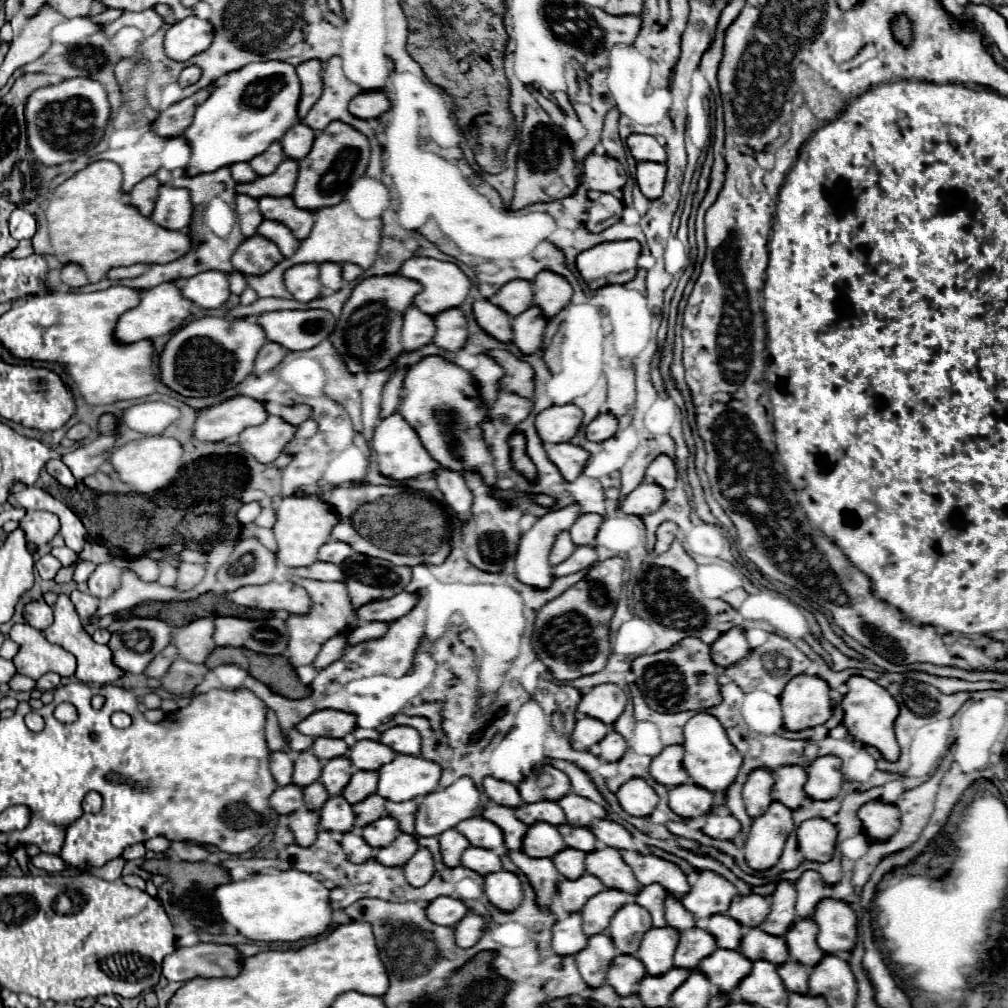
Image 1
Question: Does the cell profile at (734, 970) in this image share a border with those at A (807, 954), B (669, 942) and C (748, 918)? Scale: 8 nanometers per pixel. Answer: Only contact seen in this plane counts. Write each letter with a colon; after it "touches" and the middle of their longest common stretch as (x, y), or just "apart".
A: apart
B: apart
C: apart

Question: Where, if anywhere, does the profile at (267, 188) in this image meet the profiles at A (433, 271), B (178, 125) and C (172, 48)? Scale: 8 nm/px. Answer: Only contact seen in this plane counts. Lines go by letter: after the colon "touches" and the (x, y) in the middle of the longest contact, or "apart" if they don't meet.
A: apart
B: apart
C: apart

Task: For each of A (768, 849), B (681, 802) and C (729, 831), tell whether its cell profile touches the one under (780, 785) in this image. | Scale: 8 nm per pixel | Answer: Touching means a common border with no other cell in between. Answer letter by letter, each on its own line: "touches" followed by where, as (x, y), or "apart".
A: touches (783, 804)
B: apart
C: apart

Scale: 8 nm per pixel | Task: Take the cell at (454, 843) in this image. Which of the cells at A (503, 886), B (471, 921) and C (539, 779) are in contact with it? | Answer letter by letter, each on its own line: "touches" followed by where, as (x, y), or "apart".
A: apart
B: apart
C: apart

